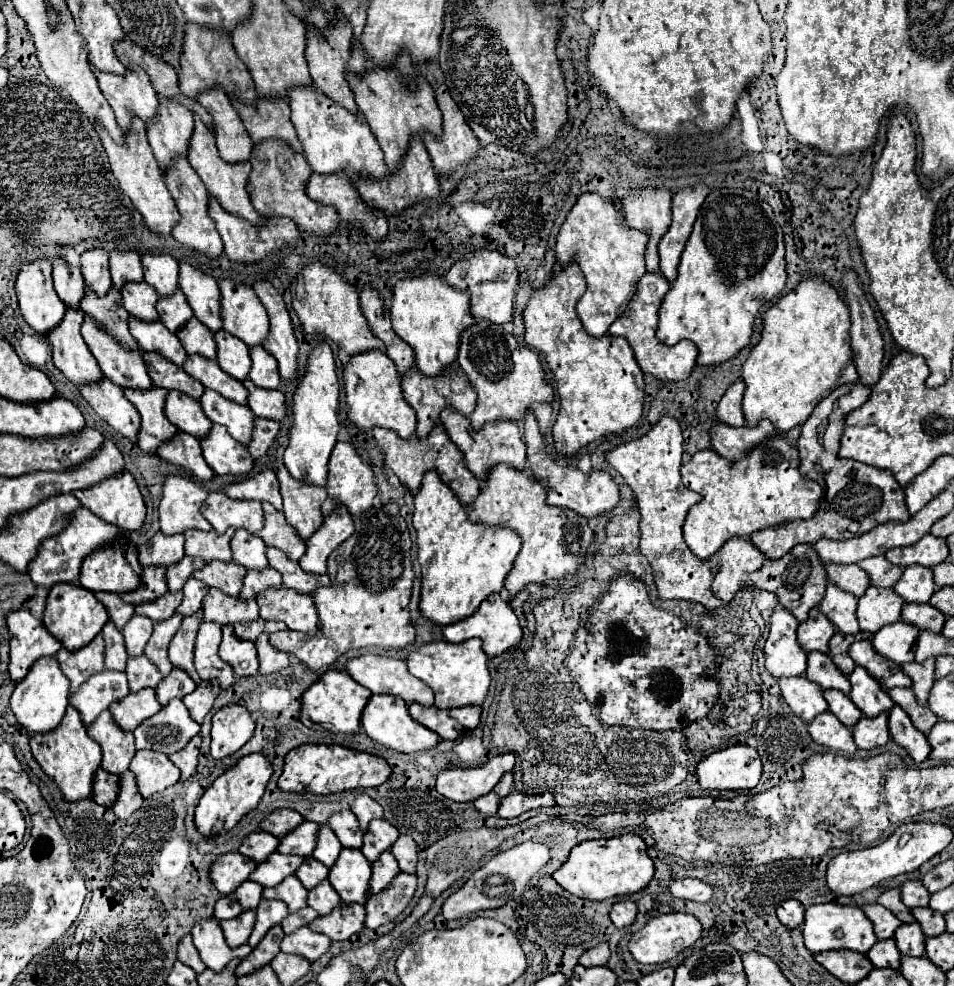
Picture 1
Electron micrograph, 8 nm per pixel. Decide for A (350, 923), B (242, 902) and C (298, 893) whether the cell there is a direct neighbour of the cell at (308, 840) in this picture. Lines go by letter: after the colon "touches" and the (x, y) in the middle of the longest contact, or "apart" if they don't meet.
A: apart
B: apart
C: apart

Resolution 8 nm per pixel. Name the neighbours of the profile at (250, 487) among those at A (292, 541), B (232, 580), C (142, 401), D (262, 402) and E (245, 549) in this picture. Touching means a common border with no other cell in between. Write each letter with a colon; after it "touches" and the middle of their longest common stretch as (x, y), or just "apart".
A: touches (275, 507)
B: apart
C: apart
D: apart
E: apart

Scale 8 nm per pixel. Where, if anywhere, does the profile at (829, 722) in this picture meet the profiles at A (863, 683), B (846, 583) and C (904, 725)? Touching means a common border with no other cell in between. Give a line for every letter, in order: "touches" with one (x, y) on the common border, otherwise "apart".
A: apart
B: apart
C: apart

